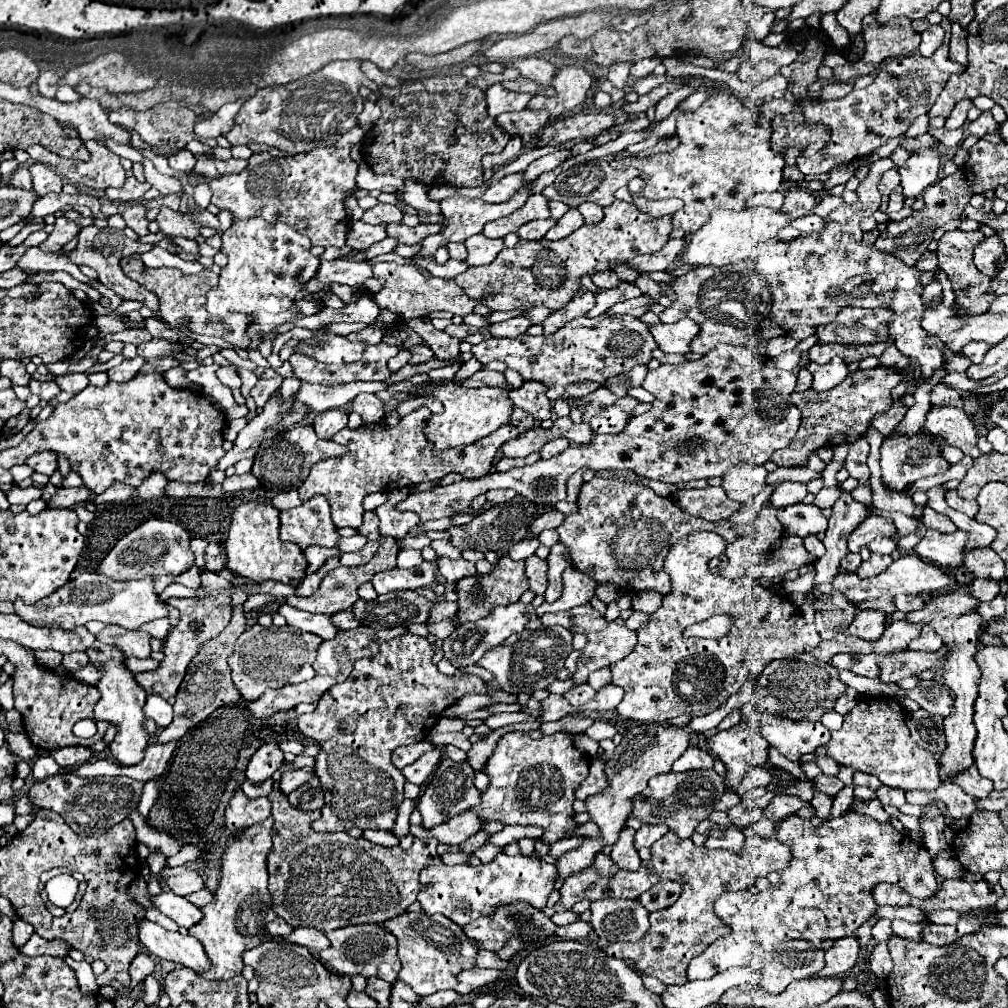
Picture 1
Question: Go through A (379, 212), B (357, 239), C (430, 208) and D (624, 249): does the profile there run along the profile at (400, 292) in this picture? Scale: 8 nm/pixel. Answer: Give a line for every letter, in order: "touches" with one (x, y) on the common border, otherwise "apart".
A: apart
B: apart
C: apart
D: touches (464, 291)

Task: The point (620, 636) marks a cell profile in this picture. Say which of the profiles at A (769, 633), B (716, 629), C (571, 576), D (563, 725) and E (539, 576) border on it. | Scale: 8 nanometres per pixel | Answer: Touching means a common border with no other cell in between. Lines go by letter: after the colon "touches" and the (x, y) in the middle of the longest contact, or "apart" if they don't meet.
A: touches (630, 651)
B: apart
C: touches (560, 610)
D: apart
E: apart

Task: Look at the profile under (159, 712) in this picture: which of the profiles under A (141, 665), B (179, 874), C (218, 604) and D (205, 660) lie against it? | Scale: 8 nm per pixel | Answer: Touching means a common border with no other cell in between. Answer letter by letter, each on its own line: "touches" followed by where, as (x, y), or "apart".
A: apart
B: apart
C: touches (158, 694)
D: touches (172, 717)

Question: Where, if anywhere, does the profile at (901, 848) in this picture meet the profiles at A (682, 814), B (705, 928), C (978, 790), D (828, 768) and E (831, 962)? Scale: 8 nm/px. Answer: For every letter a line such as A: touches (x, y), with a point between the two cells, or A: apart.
A: apart
B: touches (722, 922)
C: apart
D: apart
E: touches (823, 966)

